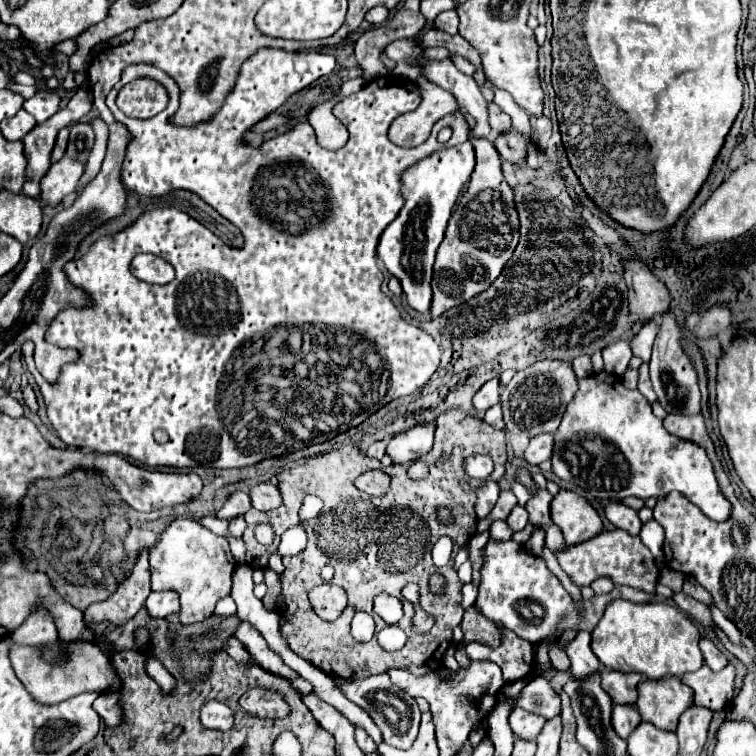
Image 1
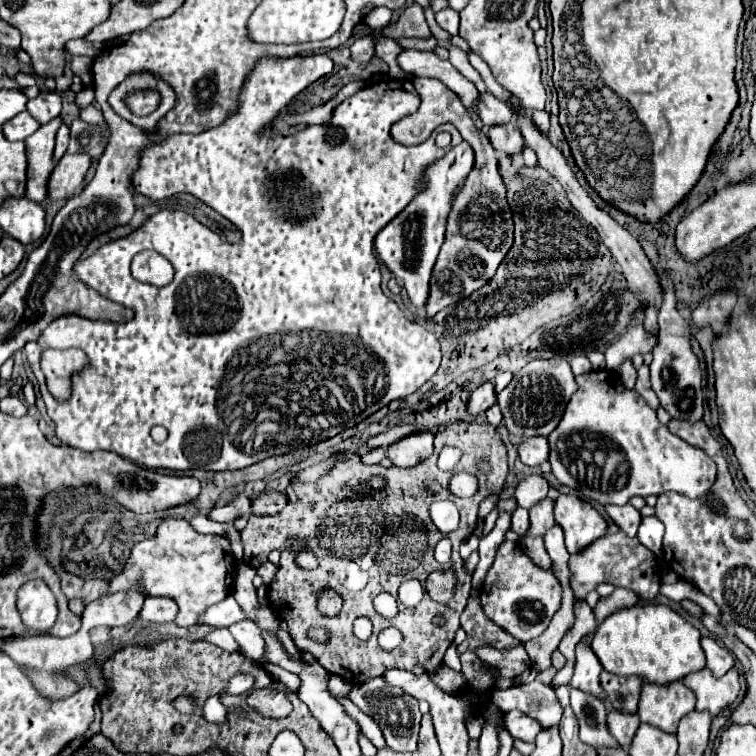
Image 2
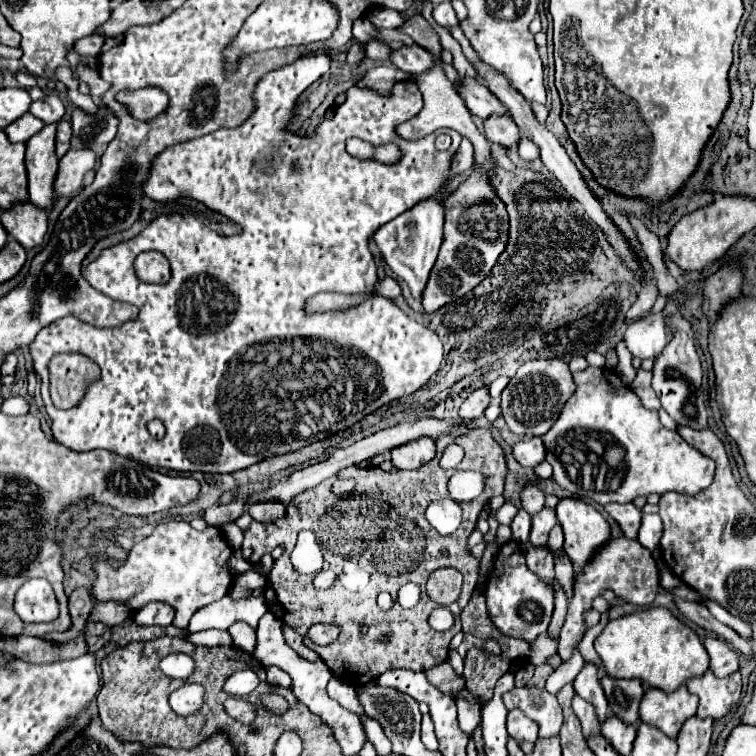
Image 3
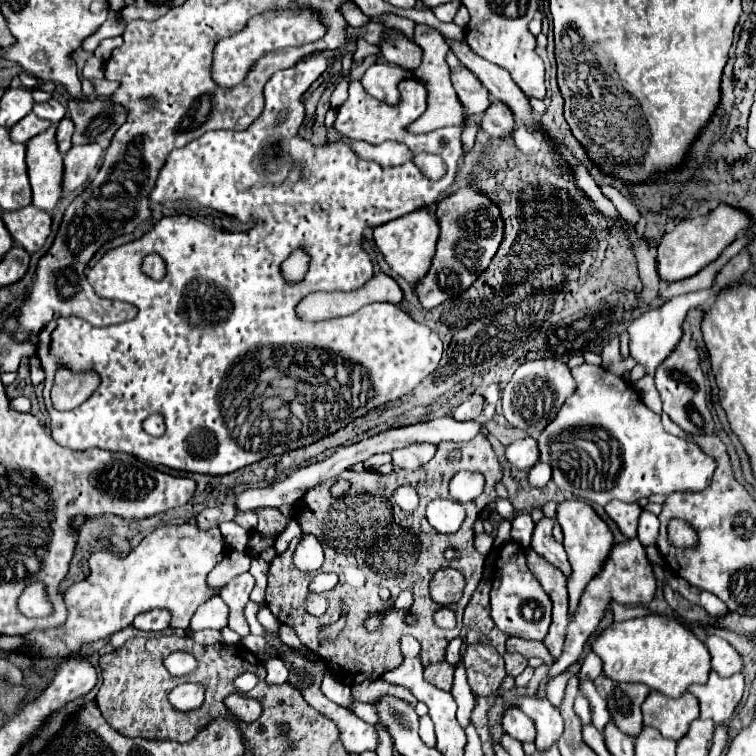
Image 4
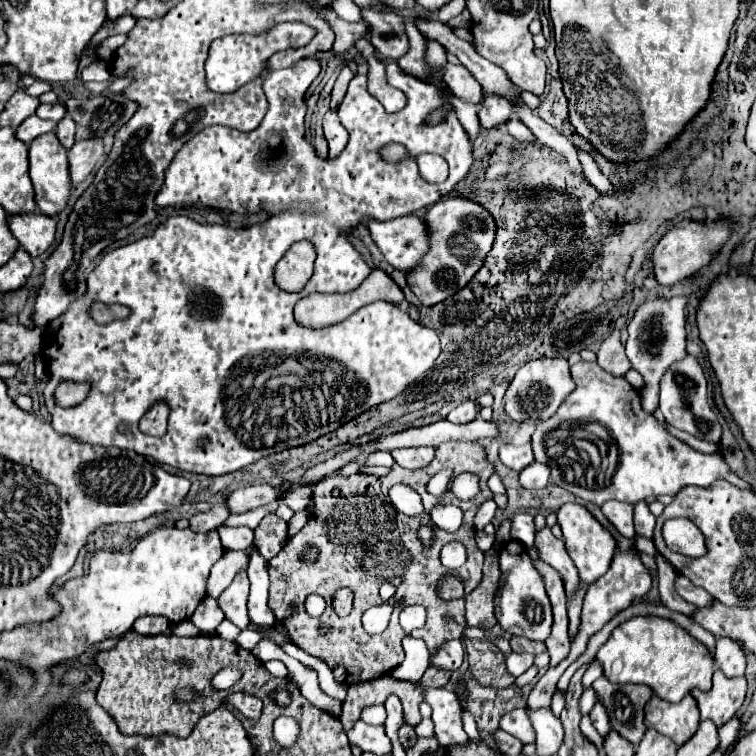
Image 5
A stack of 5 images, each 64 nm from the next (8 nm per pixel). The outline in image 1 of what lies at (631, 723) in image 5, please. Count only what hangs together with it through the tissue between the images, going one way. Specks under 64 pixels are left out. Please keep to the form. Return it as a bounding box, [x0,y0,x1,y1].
[600,668,642,706]

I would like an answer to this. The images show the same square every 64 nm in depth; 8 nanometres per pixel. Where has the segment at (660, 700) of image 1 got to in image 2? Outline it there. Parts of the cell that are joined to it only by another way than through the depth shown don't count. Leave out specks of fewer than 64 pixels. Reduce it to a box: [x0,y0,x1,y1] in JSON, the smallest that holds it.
[638,682,696,734]

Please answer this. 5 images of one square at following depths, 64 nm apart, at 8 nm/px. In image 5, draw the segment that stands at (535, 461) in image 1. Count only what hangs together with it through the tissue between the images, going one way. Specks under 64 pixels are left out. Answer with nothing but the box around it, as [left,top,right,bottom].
[498,444,534,470]

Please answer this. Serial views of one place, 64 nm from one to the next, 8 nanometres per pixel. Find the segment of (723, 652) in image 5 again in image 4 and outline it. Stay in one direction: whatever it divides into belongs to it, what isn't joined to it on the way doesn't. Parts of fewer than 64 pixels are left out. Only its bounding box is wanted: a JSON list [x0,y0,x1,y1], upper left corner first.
[706,634,742,678]

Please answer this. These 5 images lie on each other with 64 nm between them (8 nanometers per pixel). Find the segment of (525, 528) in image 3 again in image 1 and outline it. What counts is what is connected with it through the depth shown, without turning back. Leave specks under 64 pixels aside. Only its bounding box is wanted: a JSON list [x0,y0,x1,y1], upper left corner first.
[508,506,528,532]

